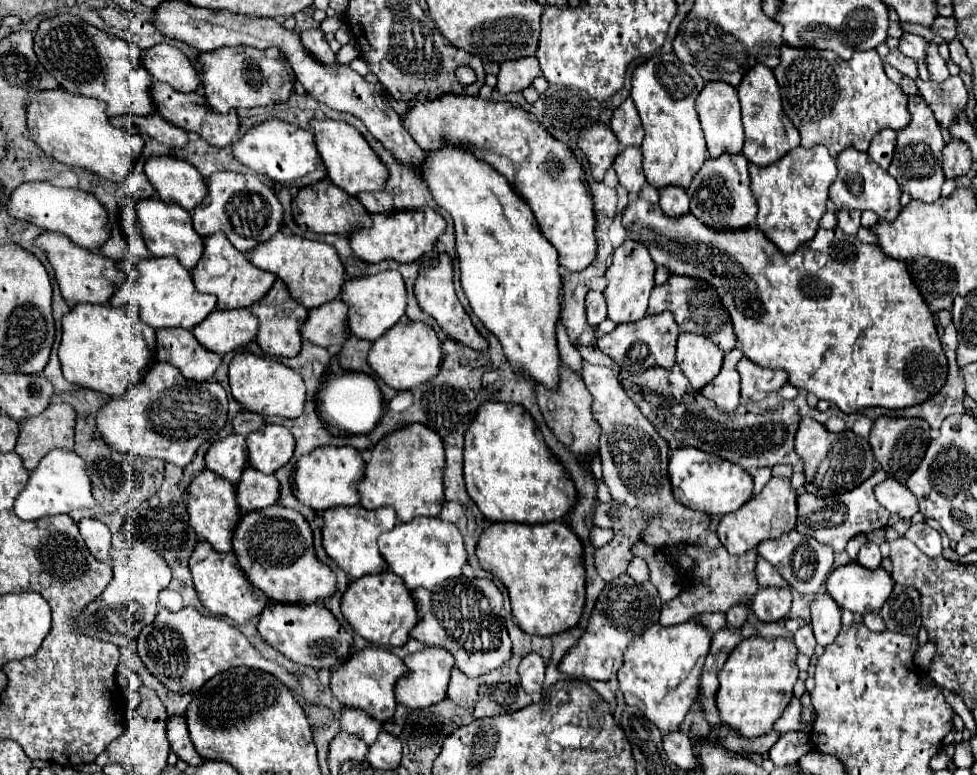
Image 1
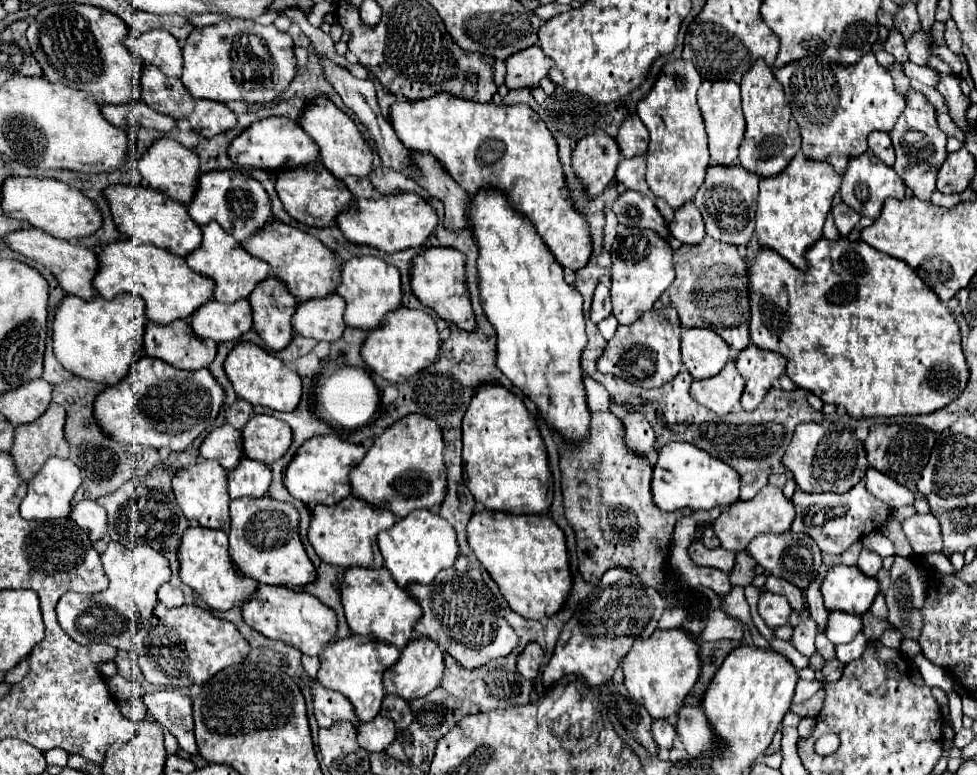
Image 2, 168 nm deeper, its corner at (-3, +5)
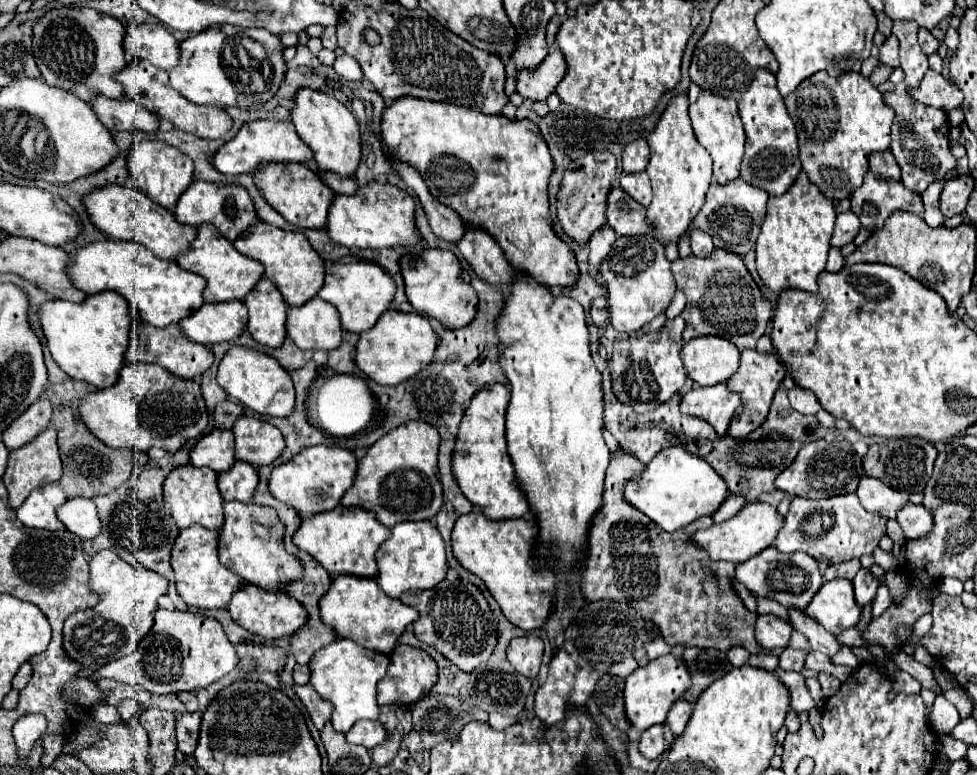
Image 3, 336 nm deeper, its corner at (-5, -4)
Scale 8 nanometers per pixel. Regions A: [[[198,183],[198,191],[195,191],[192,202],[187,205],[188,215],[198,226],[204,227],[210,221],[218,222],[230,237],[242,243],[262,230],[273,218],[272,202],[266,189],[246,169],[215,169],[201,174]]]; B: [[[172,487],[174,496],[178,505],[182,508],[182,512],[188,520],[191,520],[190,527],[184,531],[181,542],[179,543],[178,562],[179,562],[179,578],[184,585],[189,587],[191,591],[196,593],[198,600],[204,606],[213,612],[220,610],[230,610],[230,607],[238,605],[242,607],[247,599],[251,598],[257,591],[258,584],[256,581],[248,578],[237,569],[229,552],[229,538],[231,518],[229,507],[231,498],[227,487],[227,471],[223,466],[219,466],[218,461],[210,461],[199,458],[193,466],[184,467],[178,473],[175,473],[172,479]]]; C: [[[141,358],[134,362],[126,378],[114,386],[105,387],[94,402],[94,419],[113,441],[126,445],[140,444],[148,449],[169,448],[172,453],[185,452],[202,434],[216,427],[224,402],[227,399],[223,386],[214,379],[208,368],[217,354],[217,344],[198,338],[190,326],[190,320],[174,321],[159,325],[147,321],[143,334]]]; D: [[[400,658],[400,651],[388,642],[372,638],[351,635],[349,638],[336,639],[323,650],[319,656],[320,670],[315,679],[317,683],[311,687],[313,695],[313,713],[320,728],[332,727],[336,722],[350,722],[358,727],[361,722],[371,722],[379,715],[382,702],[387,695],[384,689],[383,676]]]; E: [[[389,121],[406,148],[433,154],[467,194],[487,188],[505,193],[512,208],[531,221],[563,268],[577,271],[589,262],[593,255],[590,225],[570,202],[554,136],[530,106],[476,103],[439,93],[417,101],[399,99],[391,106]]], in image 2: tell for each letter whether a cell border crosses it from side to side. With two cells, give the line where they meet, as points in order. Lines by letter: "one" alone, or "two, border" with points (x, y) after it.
A: one
B: two, border (192, 522), (210, 527), (227, 532)
C: two, border (143, 353), (152, 357), (158, 357), (180, 369), (207, 368)
D: two, border (317, 683), (341, 693), (350, 702), (354, 714), (361, 721)
E: one

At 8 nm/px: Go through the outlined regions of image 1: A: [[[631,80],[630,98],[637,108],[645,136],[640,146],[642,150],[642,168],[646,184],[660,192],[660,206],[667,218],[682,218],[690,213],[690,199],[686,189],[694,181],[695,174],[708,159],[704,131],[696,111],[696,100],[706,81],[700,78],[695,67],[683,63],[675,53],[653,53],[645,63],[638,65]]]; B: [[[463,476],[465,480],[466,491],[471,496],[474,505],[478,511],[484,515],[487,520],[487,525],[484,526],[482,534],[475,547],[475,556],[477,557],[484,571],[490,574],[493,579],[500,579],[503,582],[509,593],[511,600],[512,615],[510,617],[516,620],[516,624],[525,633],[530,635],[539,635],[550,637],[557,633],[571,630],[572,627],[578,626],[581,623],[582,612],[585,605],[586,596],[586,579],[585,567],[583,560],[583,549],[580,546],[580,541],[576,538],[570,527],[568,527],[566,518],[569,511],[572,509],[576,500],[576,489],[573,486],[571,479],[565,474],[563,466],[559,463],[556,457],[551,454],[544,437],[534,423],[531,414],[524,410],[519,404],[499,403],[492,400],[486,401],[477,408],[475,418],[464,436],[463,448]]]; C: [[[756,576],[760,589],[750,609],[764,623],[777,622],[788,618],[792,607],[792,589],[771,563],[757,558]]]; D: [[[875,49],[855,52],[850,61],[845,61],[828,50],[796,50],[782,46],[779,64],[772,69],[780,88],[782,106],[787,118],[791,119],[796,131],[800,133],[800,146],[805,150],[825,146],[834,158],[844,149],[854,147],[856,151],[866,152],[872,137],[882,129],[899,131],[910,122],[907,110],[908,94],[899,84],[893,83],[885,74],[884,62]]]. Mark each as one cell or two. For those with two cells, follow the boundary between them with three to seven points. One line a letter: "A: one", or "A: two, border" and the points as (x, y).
A: two, border (685, 190), (678, 186), (667, 186), (659, 191)
B: two, border (565, 521), (560, 519), (534, 523), (512, 521), (490, 521), (487, 523)
C: two, border (760, 587), (774, 586), (788, 587)
D: one

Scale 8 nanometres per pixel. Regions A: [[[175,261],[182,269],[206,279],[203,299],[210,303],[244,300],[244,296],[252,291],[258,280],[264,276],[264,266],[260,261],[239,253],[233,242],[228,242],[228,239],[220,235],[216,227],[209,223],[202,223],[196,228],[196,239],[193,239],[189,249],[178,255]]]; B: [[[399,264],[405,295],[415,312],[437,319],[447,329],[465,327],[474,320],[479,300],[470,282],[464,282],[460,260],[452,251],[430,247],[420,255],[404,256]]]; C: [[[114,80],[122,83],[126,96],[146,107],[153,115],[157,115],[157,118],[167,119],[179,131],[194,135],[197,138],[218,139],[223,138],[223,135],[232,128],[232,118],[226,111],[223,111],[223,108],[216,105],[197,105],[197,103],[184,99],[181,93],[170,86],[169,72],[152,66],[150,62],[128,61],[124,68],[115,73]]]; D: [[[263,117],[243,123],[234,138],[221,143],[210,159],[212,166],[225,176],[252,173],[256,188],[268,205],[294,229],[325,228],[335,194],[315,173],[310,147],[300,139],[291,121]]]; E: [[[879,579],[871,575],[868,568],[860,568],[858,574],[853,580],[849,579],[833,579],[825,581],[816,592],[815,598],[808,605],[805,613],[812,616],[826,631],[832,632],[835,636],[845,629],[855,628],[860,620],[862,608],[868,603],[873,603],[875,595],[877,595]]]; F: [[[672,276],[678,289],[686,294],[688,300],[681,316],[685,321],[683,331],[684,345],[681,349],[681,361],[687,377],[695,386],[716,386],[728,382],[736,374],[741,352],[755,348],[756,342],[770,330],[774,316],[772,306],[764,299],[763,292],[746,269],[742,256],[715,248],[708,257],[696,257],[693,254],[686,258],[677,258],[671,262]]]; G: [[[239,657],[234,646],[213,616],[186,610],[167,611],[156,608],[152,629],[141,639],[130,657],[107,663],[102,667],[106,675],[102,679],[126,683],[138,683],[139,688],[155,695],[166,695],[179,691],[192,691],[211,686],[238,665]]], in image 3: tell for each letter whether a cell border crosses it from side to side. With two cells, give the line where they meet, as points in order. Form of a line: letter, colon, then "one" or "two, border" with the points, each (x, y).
A: one
B: one
C: one
D: two, border (311, 167), (302, 162), (269, 161), (259, 165), (253, 173)
E: two, border (851, 580), (853, 598), (861, 608)
F: two, border (684, 342), (690, 338), (711, 334), (731, 341), (741, 351)
G: one

